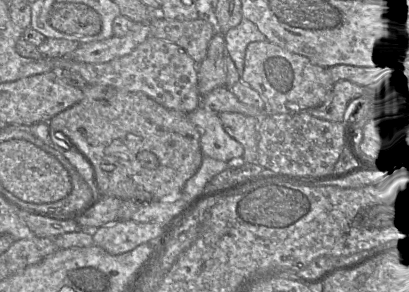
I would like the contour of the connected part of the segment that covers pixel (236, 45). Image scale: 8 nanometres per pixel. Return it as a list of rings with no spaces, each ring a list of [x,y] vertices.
[[[245,18],[238,26],[225,32],[223,36],[226,55],[234,61],[240,76],[244,70],[247,46],[252,42],[267,41],[267,38],[259,31],[257,26]]]

